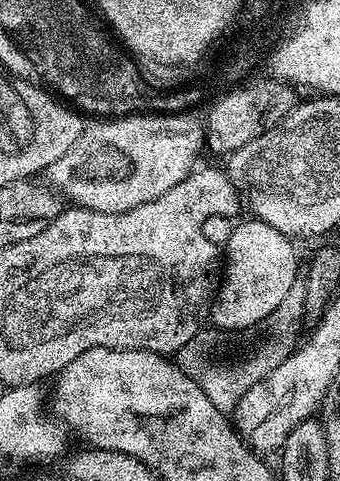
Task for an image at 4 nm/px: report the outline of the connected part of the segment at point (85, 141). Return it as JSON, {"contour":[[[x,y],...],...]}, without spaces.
{"contour":[[[149,112],[147,114],[129,114],[116,116],[111,120],[96,120],[85,125],[82,136],[74,140],[70,152],[62,156],[50,168],[51,181],[74,202],[77,207],[94,212],[114,212],[124,214],[130,208],[138,208],[138,204],[146,204],[162,196],[162,192],[170,192],[174,184],[182,184],[186,176],[197,169],[196,156],[204,142],[200,127],[183,113],[162,114]]]}

